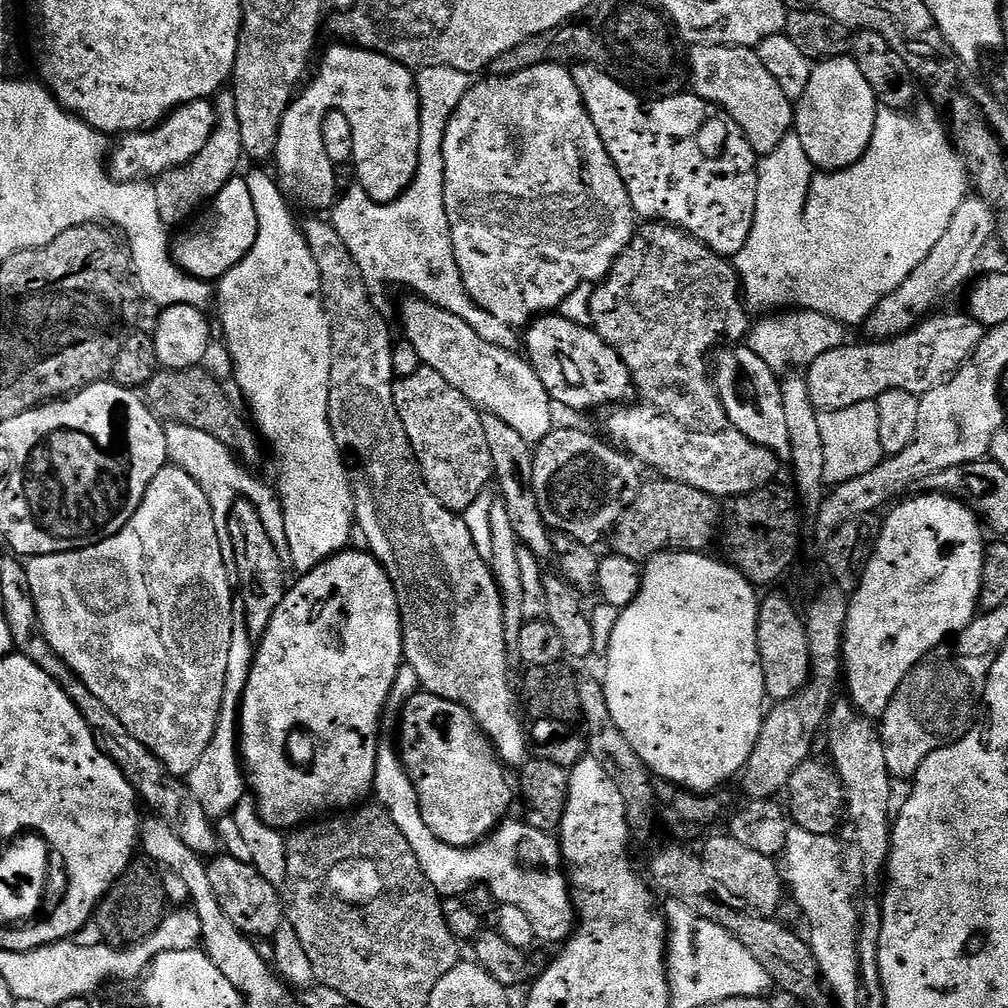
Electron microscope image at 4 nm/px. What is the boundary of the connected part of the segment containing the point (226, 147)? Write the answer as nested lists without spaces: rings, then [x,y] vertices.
[[[228,90],[221,91],[215,106],[218,117],[216,129],[210,134],[206,146],[202,146],[202,150],[198,150],[198,154],[194,154],[190,162],[155,177],[158,214],[165,226],[180,223],[183,225],[191,221],[205,207],[206,202],[211,202],[220,193],[222,186],[226,186],[226,182],[230,182],[233,176],[237,175],[239,168],[236,167],[239,166],[240,160],[245,159],[235,95]]]

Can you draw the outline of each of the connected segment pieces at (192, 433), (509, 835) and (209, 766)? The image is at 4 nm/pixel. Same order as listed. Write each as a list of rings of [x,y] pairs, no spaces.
[[[171,422],[164,424],[166,434],[166,450],[168,464],[174,468],[186,470],[198,486],[206,494],[206,502],[210,502],[210,510],[214,510],[214,526],[218,530],[218,546],[222,546],[222,562],[226,562],[226,574],[234,582],[238,578],[238,566],[234,558],[234,542],[230,538],[230,510],[236,500],[248,500],[258,510],[262,518],[262,526],[266,526],[266,534],[270,534],[270,542],[278,550],[278,554],[286,562],[290,561],[290,542],[286,542],[286,518],[280,508],[280,498],[275,487],[263,484],[251,476],[249,469],[218,438],[213,438],[202,430],[194,430],[194,426],[182,426]]]
[[[381,739],[376,745],[374,796],[394,818],[394,822],[398,826],[398,830],[402,830],[406,842],[410,842],[410,850],[414,850],[426,878],[430,878],[434,890],[439,892],[441,897],[460,898],[473,886],[486,886],[493,892],[500,904],[518,906],[518,910],[522,910],[522,914],[526,914],[526,918],[530,918],[530,926],[534,926],[537,941],[545,940],[548,944],[557,943],[556,945],[559,945],[573,935],[578,923],[578,913],[573,897],[570,895],[570,881],[562,867],[560,846],[555,835],[538,830],[523,819],[520,819],[521,821],[509,819],[507,822],[501,823],[495,832],[481,840],[479,844],[472,845],[471,848],[455,848],[442,842],[433,834],[430,826],[426,826],[426,822],[422,818],[418,794],[406,774],[404,763],[400,761],[397,745],[393,741],[391,744],[390,741],[384,739]]]
[[[239,597],[232,601],[234,606],[234,633],[231,635],[229,664],[226,665],[226,683],[220,707],[218,726],[214,737],[202,754],[201,761],[194,766],[186,777],[188,788],[194,794],[199,805],[206,810],[209,817],[219,820],[231,815],[246,796],[246,778],[242,769],[239,751],[239,706],[243,700],[246,683],[249,682],[252,660],[255,656],[253,637],[248,632],[246,622],[246,604]]]

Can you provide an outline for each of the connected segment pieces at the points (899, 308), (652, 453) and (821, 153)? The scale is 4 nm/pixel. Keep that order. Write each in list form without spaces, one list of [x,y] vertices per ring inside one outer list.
[[[979,194],[965,196],[962,206],[954,210],[954,218],[950,218],[950,226],[946,226],[946,234],[942,234],[942,239],[934,246],[934,250],[930,250],[928,256],[918,262],[910,278],[906,278],[906,282],[902,282],[902,286],[898,286],[894,294],[882,298],[882,302],[878,302],[878,306],[874,306],[874,310],[864,320],[862,331],[868,335],[865,337],[872,342],[892,340],[915,328],[929,313],[939,309],[943,305],[940,303],[951,292],[964,283],[967,285],[977,275],[976,259],[983,254],[984,247],[994,240],[997,232],[997,209]]]
[[[636,403],[613,407],[607,413],[607,415],[609,414],[608,432],[613,436],[613,438],[611,437],[613,441],[621,440],[621,442],[616,442],[622,445],[623,451],[627,455],[635,458],[641,465],[649,464],[656,471],[653,473],[657,477],[689,484],[694,486],[694,490],[702,490],[717,498],[749,496],[751,492],[767,489],[768,485],[779,477],[776,475],[780,472],[781,457],[766,446],[760,446],[758,442],[746,438],[746,434],[736,431],[735,428],[730,426],[724,432],[688,432],[682,426],[678,426],[678,422],[674,422],[674,418],[660,415],[651,404]]]
[[[851,55],[819,61],[810,74],[810,83],[806,86],[806,94],[794,104],[794,134],[798,142],[802,142],[802,150],[810,158],[810,162],[822,172],[840,172],[844,168],[854,166],[864,157],[876,129],[876,110],[878,101],[872,84],[866,82],[866,74],[858,70],[858,62]]]

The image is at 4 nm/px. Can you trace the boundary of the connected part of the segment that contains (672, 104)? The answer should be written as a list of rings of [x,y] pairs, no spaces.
[[[577,62],[571,65],[570,71],[618,174],[622,174],[637,217],[648,222],[671,224],[689,232],[719,256],[737,256],[742,246],[746,246],[754,222],[758,157],[734,118],[730,118],[723,108],[695,94],[645,98],[592,64]]]

